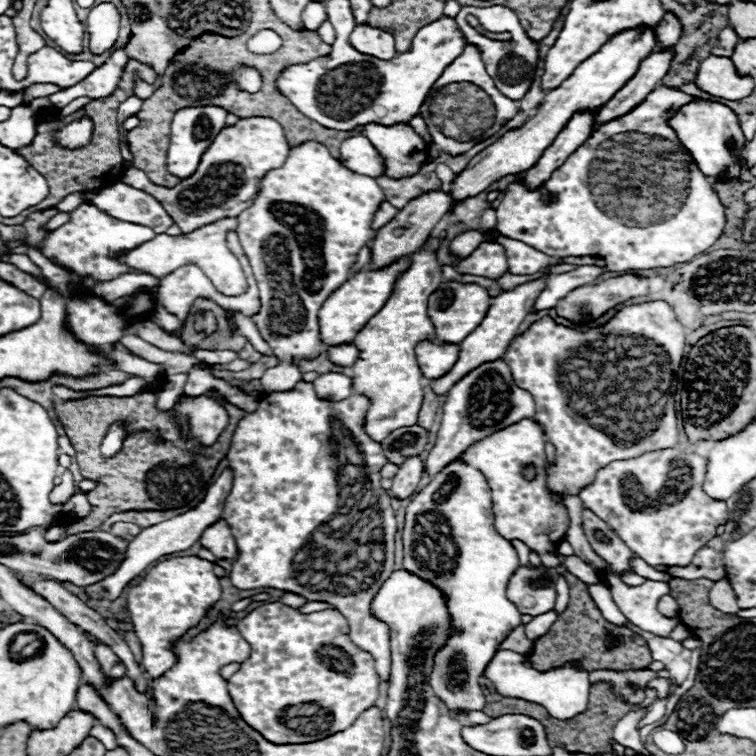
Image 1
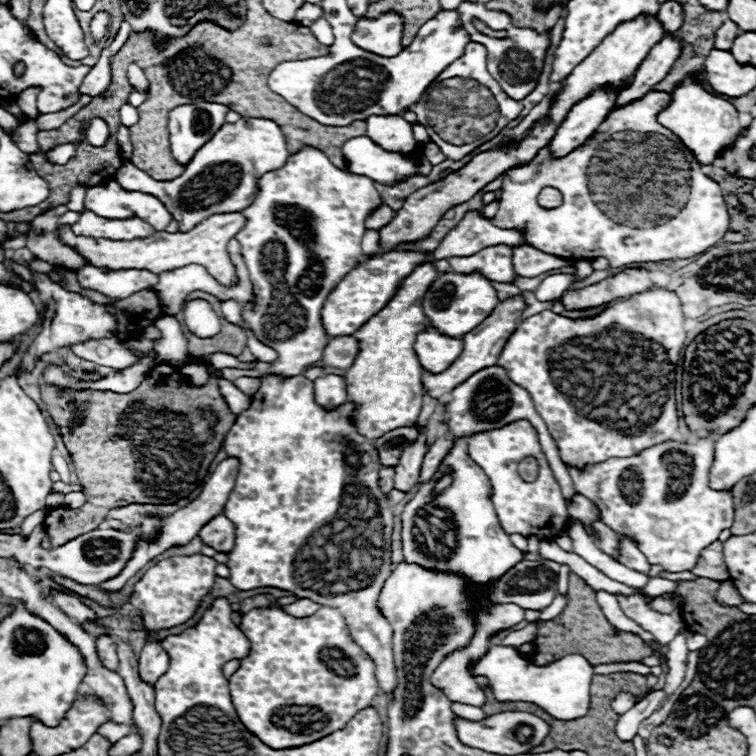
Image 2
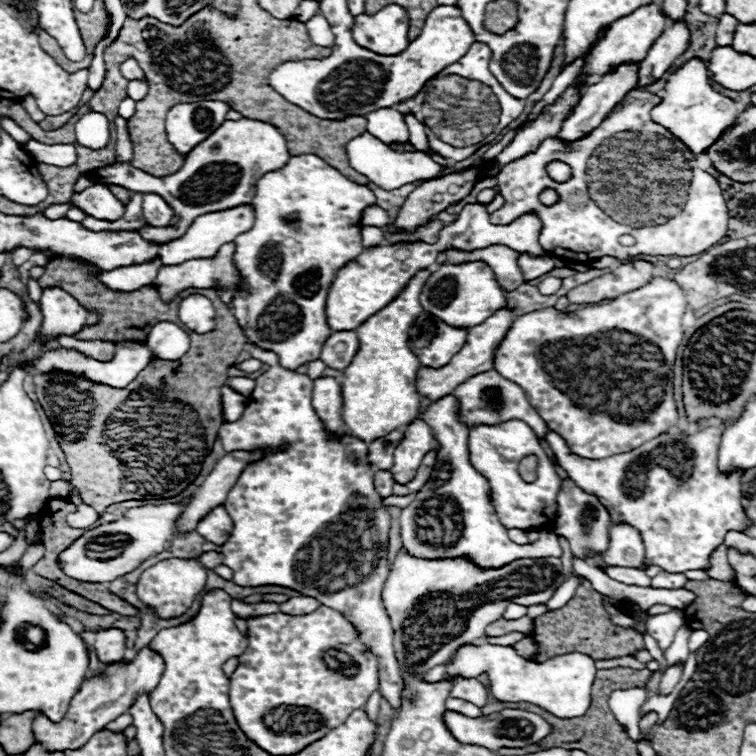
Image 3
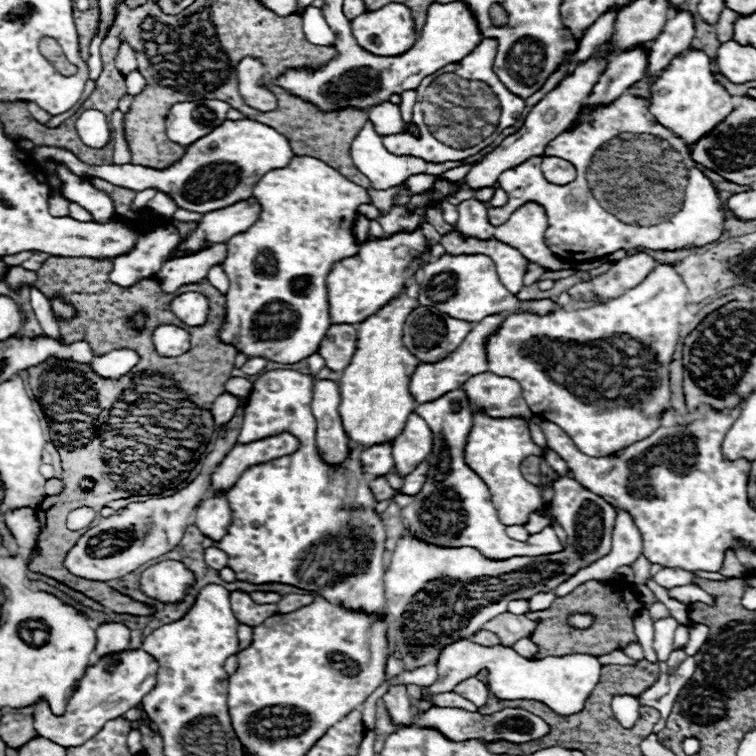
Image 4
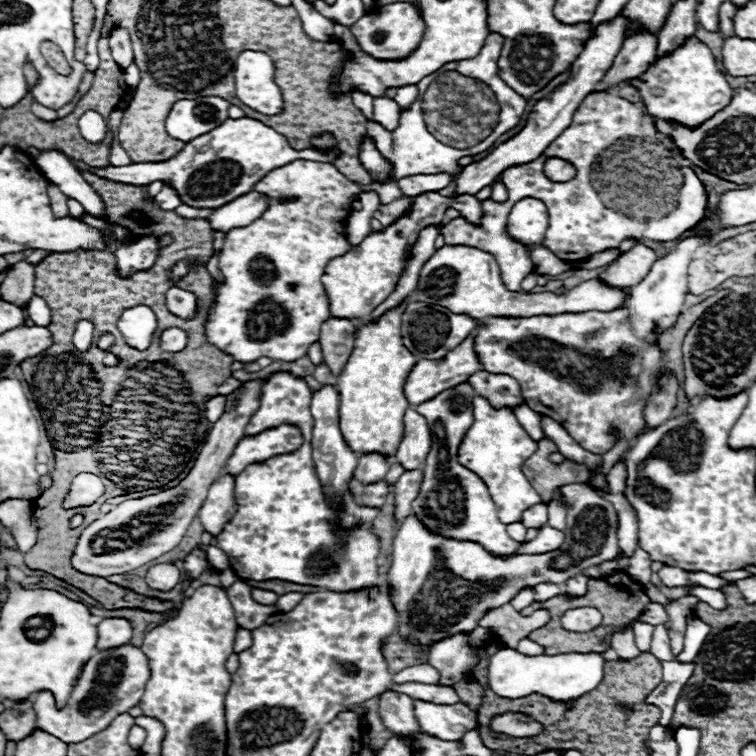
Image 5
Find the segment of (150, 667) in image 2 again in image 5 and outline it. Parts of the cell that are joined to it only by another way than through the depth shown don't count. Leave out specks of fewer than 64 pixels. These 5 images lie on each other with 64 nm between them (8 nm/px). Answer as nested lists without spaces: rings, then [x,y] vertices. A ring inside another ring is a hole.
[[[124,644],[118,648],[98,650],[84,666],[78,684],[74,686],[66,706],[62,710],[56,708],[56,700],[52,692],[38,692],[34,698],[36,726],[52,732],[52,736],[60,736],[66,744],[86,740],[96,732],[108,728],[108,724],[122,712],[128,712],[136,706],[146,690],[146,682],[150,678],[148,660],[140,648],[132,644]]]

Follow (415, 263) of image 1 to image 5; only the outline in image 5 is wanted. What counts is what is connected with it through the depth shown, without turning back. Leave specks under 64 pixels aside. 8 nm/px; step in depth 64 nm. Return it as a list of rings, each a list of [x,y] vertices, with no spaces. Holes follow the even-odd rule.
[[[408,300],[400,308],[394,308],[392,312],[386,312],[378,322],[364,324],[358,330],[352,354],[350,354],[346,366],[342,368],[342,372],[338,374],[336,390],[340,394],[340,430],[342,430],[342,436],[344,436],[346,444],[350,446],[350,450],[354,454],[378,452],[378,454],[384,454],[384,456],[392,458],[398,450],[400,440],[402,440],[402,432],[404,432],[402,418],[404,418],[406,408],[410,406],[408,400],[404,398],[402,390],[404,390],[406,376],[410,374],[412,366],[418,362],[416,356],[412,356],[412,352],[408,352],[408,348],[404,348],[402,336],[400,336],[400,316],[402,316],[406,304],[408,304]]]

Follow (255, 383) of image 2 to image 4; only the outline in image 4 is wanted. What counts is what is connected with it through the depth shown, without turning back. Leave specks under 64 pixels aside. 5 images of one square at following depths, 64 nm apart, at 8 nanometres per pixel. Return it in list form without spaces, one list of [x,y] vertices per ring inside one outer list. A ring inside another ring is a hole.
[[[230,378],[224,384],[224,390],[230,392],[230,394],[234,394],[234,396],[246,396],[252,390],[252,382],[246,380],[246,378]]]

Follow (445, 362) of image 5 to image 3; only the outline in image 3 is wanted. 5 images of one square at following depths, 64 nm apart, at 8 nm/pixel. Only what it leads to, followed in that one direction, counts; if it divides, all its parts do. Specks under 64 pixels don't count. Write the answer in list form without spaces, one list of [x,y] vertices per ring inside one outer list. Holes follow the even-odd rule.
[[[502,308],[500,312],[494,312],[494,316],[490,316],[488,320],[484,320],[482,324],[478,324],[476,328],[470,328],[468,330],[468,336],[466,336],[466,344],[462,346],[462,350],[458,354],[452,356],[452,360],[448,364],[444,364],[442,368],[428,368],[428,366],[422,366],[416,374],[416,390],[422,398],[428,398],[428,400],[440,400],[448,394],[452,394],[456,390],[458,384],[462,384],[464,380],[480,374],[480,372],[486,372],[492,368],[492,362],[494,362],[494,350],[496,350],[496,344],[500,344],[500,340],[504,338],[504,334],[508,332],[510,324],[514,320],[514,314],[510,308]]]

